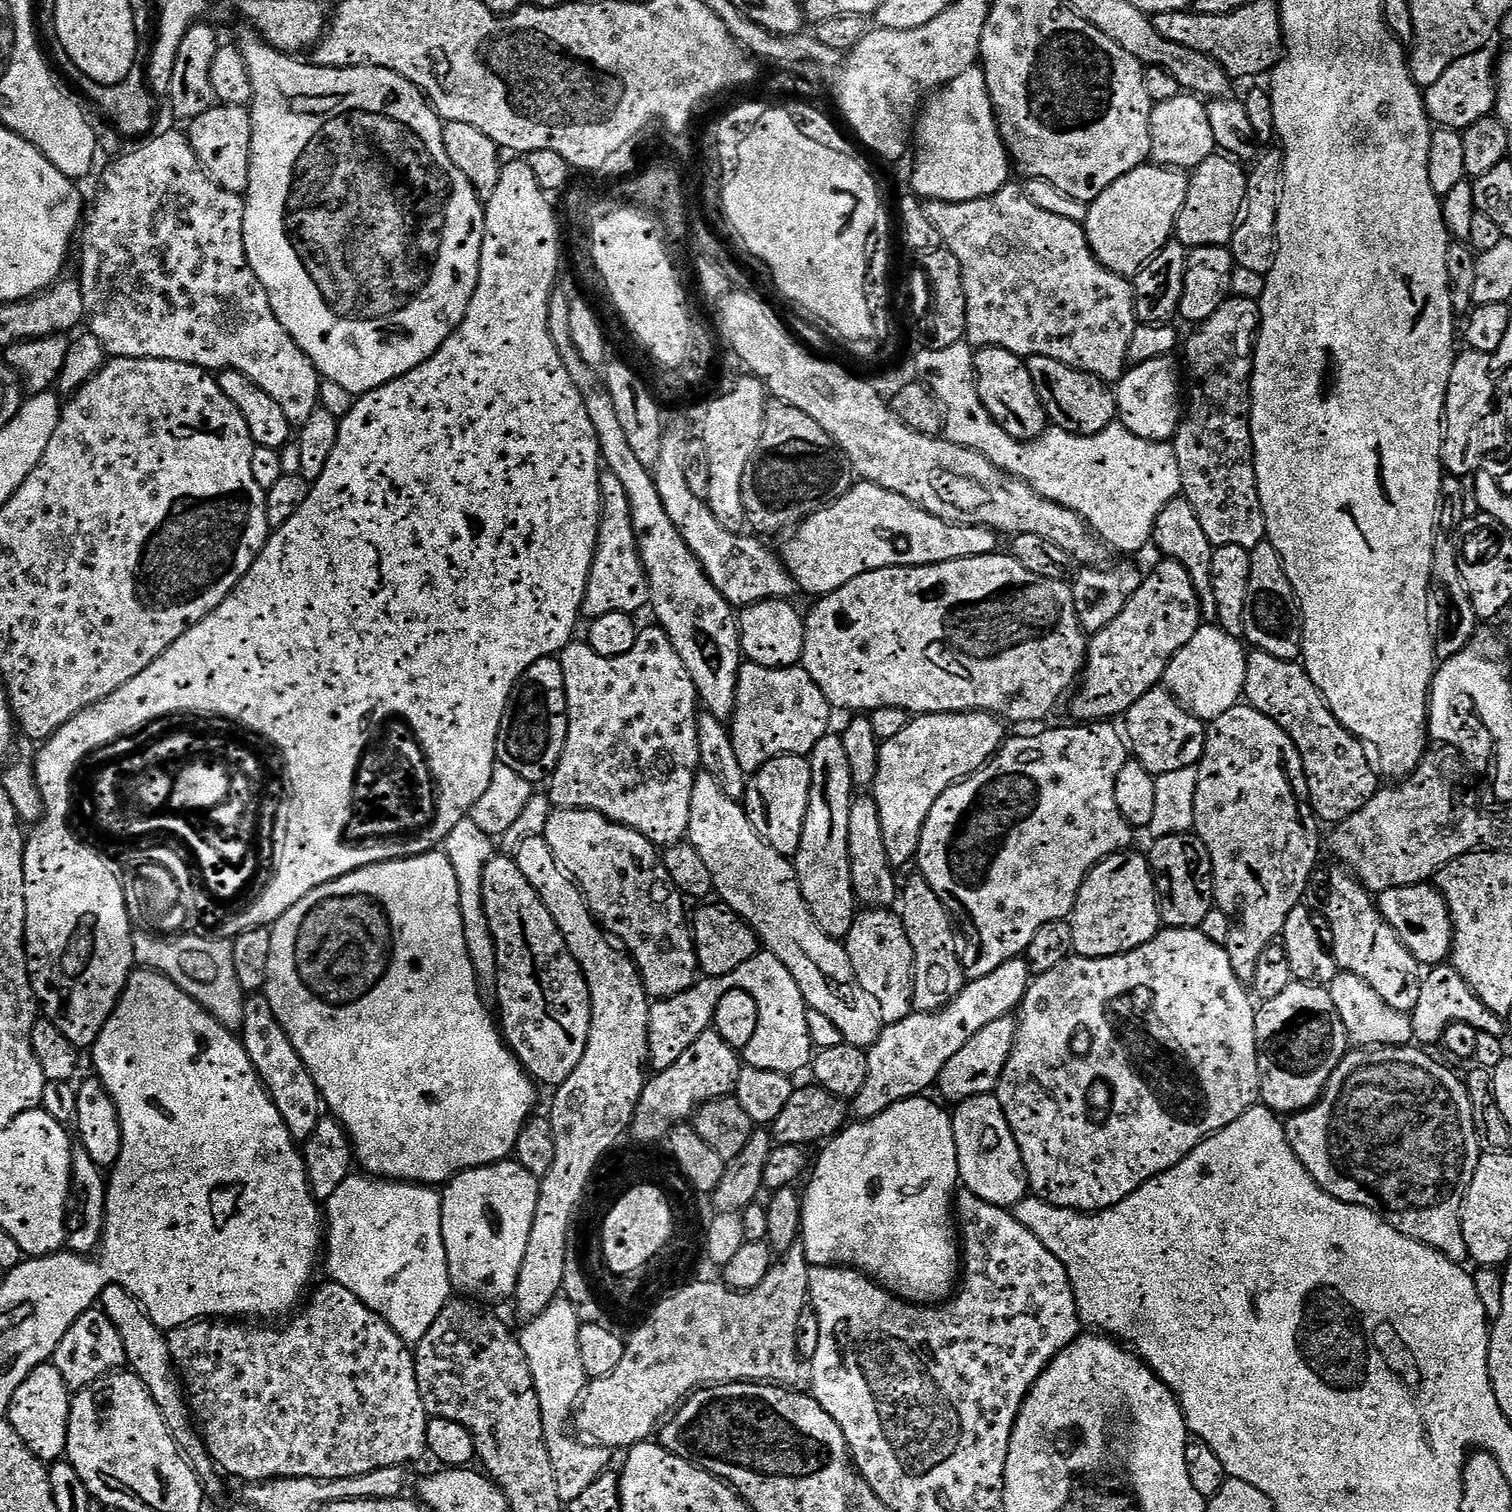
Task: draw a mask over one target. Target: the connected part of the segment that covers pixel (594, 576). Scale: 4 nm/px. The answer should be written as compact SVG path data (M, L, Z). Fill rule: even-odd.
M612 472L600 474L600 529L594 562L586 586L583 615L589 621L602 618L602 614L627 612L637 614L649 607L648 579L640 561L640 551L634 532L634 518L630 512L630 497L622 482Z

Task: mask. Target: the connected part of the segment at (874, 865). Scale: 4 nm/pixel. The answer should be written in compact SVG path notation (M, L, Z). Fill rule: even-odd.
M860 794L852 801L850 810L850 878L856 891L856 899L868 908L891 909L898 900L898 880L894 866L886 854L886 840L882 830L882 818L878 814L875 799L868 794Z

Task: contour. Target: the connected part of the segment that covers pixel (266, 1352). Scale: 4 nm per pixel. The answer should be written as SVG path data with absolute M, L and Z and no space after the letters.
M327 1282L316 1293L307 1297L306 1303L287 1321L285 1328L255 1328L252 1322L237 1322L232 1318L209 1318L196 1320L192 1324L183 1324L177 1328L167 1329L166 1335L172 1363L184 1385L188 1397L188 1407L192 1409L200 1437L216 1462L217 1469L237 1476L243 1482L263 1482L266 1480L285 1480L286 1478L354 1478L358 1474L370 1474L386 1466L411 1465L411 1460L425 1459L428 1443L426 1426L429 1422L428 1411L422 1402L416 1377L414 1352L404 1343L398 1334L374 1310L365 1306L358 1297L350 1294L346 1286Z

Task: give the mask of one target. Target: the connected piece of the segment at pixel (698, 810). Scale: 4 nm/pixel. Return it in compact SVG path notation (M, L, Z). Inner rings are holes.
M705 771L694 782L686 840L706 861L715 895L733 908L756 931L757 941L794 974L809 1009L829 1020L843 1043L871 1048L880 1036L880 1010L862 990L854 966L850 966L848 951L814 922L802 898L793 861L778 854L756 833L743 803L726 795Z

